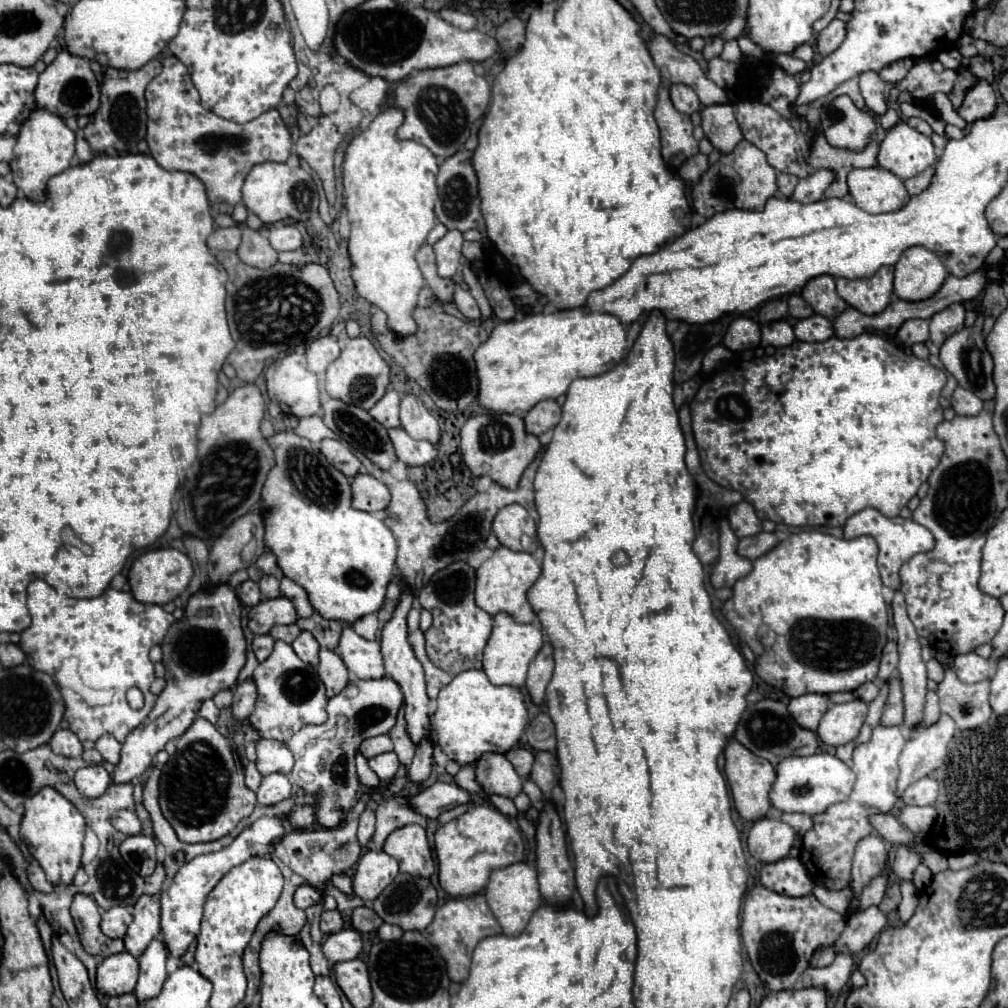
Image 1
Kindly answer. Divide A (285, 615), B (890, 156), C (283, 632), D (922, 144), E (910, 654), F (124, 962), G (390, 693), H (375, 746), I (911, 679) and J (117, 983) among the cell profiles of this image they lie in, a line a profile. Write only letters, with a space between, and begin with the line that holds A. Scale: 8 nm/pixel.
A
B D
C
E I
F J
G
H

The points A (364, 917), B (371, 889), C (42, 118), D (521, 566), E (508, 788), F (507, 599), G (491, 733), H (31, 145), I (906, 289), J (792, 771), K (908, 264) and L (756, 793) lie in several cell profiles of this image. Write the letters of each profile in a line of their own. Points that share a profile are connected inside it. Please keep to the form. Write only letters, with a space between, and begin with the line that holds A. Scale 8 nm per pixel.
A
B
C H
D F
E
G
I K
J
L

